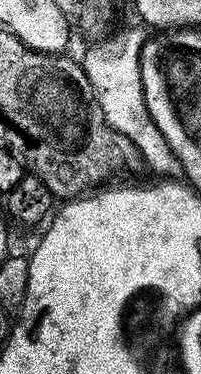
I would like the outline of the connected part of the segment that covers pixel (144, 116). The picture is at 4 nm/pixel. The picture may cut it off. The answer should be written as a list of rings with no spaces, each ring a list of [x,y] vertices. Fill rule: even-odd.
[[[136,23],[124,29],[121,37],[113,34],[109,39],[89,48],[81,57],[84,73],[96,93],[97,102],[111,127],[131,139],[140,152],[144,166],[157,172],[158,176],[176,178],[182,174],[181,164],[163,139],[162,132],[155,127],[147,111],[145,93],[142,90],[141,51],[149,33],[148,26]]]

